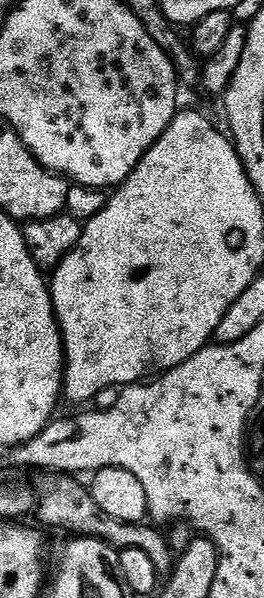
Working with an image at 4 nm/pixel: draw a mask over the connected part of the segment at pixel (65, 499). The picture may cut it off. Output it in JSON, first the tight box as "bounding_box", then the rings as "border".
{"bounding_box":[34,473,174,575],"border":[[[52,473],[45,476],[41,485],[38,485],[38,504],[34,510],[34,517],[41,521],[41,526],[49,525],[52,529],[65,529],[68,535],[78,537],[96,537],[100,541],[111,545],[113,549],[141,549],[146,551],[150,563],[154,563],[156,572],[161,575],[171,573],[174,564],[174,550],[168,545],[168,538],[162,532],[148,523],[135,525],[122,523],[118,519],[110,519],[110,515],[100,512],[98,503],[94,503],[91,492],[79,485],[75,476],[67,473]]]}

